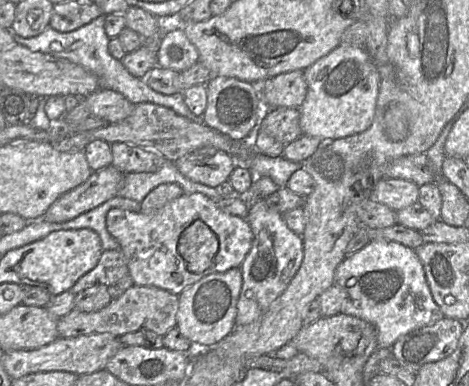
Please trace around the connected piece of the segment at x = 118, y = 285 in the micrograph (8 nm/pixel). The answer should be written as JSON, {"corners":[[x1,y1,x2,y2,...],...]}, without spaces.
{"corners":[[120,249,103,251,97,265,79,278,69,291,76,295,98,284,107,287,112,299,120,297,134,285,126,259]]}

